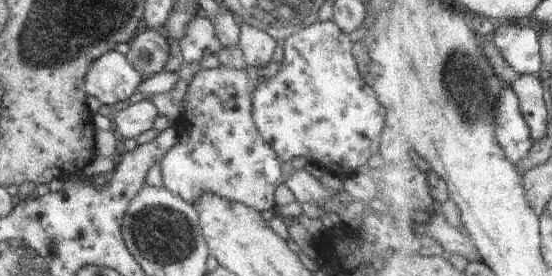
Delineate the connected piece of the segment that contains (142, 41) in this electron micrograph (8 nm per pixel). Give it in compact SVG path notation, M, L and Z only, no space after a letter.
M142 26L129 44L126 62L145 80L164 70L169 58L168 40L161 32Z

